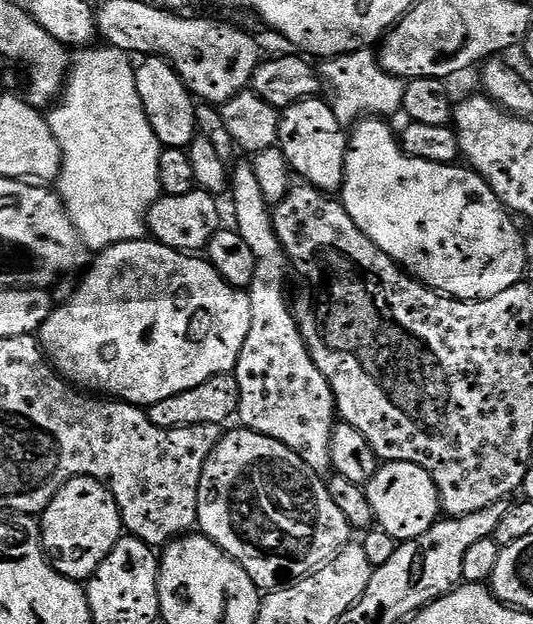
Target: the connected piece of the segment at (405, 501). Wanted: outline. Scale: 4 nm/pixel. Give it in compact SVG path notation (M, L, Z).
M388 462L379 465L376 476L366 483L364 489L372 504L375 523L399 544L422 538L439 521L440 503L436 484L432 476L416 464Z

